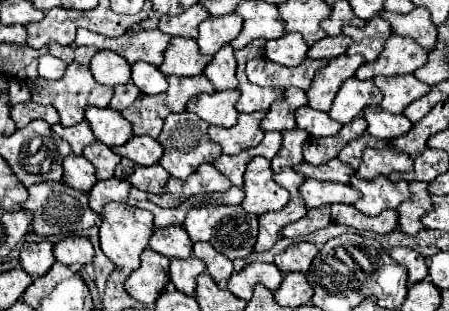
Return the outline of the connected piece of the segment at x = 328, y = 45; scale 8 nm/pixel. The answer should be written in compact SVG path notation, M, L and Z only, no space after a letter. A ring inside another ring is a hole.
M344 34L334 36L334 38L328 36L328 38L324 38L324 40L320 40L320 42L310 46L308 58L326 58L326 60L330 60L330 58L346 54L348 46L350 46L350 38L348 36L344 36Z

